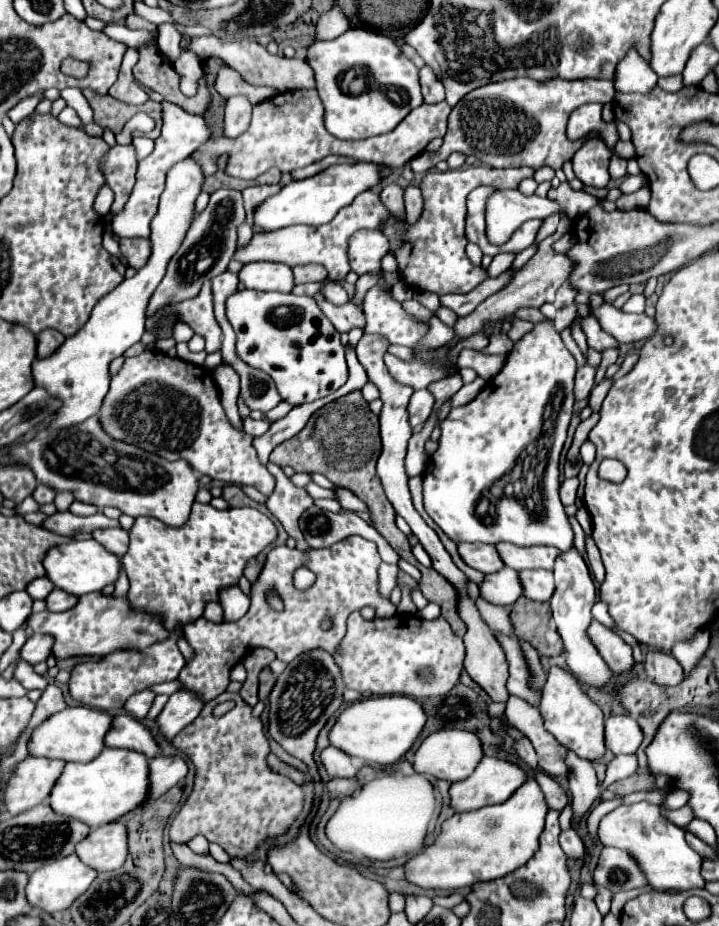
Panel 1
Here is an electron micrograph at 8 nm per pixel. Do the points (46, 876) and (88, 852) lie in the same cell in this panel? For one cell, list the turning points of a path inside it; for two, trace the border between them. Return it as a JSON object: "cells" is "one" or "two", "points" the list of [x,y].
{"cells":"two","points":[[74,854],[77,854],[79,856],[79,859],[85,865],[87,865],[87,867],[91,867],[92,870],[98,871],[99,873]]}

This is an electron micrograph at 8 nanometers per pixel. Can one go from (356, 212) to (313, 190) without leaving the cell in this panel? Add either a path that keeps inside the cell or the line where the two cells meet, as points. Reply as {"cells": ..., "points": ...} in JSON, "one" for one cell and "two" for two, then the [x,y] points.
{"cells":"two","points":[[261,231],[269,232],[298,224],[319,226],[330,223],[343,207],[350,205],[355,200],[357,195],[371,190]]}

